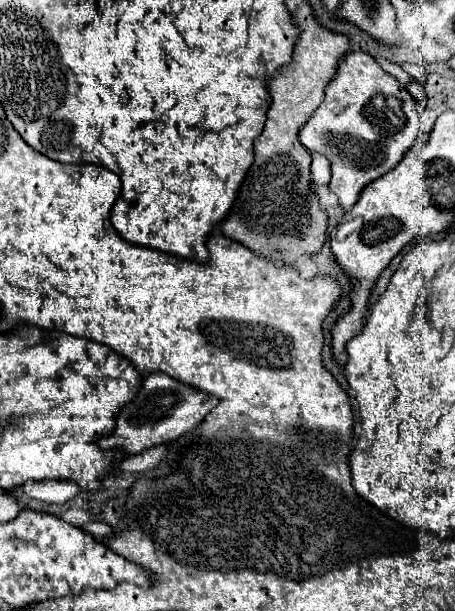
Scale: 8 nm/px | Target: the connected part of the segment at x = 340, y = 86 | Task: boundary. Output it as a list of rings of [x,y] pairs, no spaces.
[[[351,52],[339,62],[335,78],[325,86],[323,104],[313,112],[313,116],[301,126],[299,142],[309,150],[325,156],[331,162],[331,192],[337,194],[343,210],[351,210],[357,202],[361,190],[375,178],[383,176],[397,164],[405,150],[409,150],[419,134],[419,112],[409,90],[401,88],[397,80],[387,74],[367,52]]]

